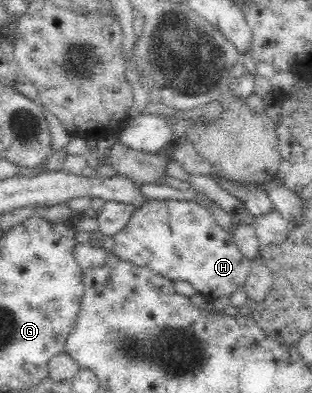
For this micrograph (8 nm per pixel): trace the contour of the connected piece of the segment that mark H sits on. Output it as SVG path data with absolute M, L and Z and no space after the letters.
M146 200L128 225L113 236L104 235L103 247L120 259L150 268L171 279L187 281L207 300L230 297L243 290L251 260L237 246L231 232L220 226L206 202L196 200Z

